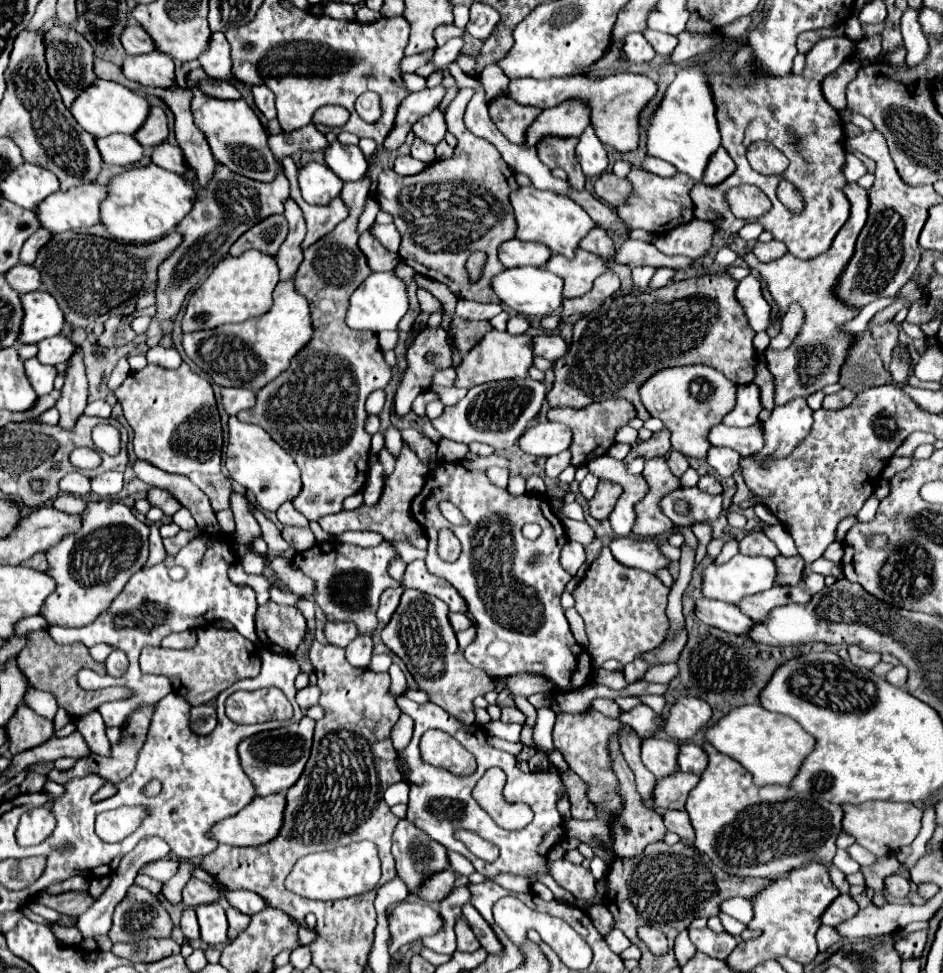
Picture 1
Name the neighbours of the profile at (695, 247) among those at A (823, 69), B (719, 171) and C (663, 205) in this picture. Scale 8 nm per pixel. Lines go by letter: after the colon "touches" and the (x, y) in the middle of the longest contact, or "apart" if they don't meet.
A: touches (702, 218)
B: apart
C: touches (675, 227)

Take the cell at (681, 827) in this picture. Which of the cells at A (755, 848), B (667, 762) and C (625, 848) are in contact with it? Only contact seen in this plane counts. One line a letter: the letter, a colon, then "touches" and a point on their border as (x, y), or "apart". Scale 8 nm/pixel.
A: touches (691, 825)
B: apart
C: touches (663, 821)

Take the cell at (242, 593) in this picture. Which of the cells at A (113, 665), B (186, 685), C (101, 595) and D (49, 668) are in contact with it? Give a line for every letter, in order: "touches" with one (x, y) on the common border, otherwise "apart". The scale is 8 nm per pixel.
A: touches (128, 664)
B: touches (152, 673)
C: touches (100, 613)
D: touches (102, 688)

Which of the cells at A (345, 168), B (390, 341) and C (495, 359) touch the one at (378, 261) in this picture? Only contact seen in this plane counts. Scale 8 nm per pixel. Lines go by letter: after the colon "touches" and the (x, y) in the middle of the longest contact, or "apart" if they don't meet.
A: apart
B: apart
C: apart

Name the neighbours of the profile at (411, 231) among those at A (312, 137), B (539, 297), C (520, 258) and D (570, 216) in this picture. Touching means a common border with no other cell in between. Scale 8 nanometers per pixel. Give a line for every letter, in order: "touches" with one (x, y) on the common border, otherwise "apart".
A: apart
B: touches (493, 288)
C: touches (498, 251)
D: touches (513, 210)

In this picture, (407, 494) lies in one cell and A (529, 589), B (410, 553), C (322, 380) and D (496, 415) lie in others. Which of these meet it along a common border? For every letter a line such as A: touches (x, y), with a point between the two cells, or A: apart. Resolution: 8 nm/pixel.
A: touches (418, 521)
B: touches (412, 545)
C: touches (329, 514)
D: apart

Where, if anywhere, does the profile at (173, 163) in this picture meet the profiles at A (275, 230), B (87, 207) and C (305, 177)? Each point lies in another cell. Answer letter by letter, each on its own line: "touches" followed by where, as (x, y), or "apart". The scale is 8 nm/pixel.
A: apart
B: apart
C: apart

